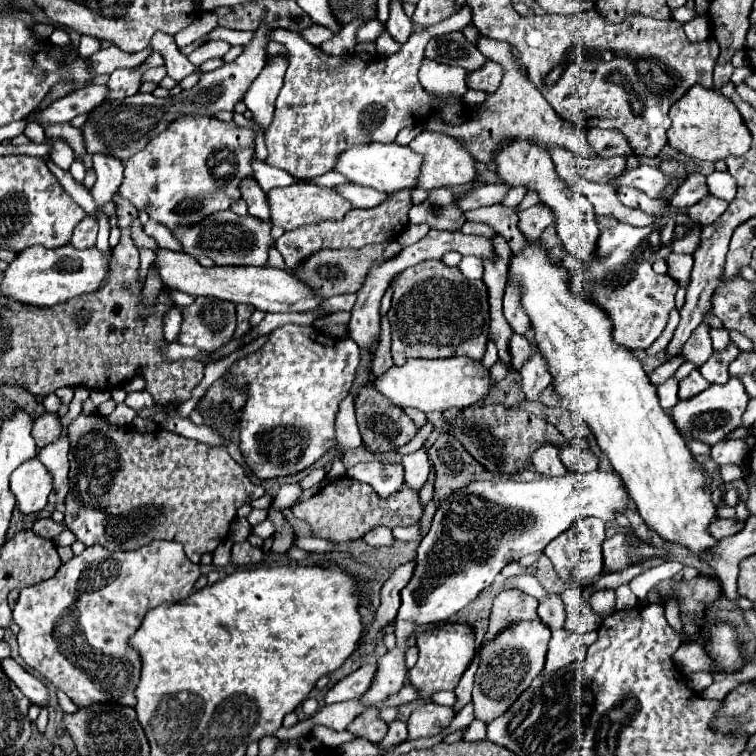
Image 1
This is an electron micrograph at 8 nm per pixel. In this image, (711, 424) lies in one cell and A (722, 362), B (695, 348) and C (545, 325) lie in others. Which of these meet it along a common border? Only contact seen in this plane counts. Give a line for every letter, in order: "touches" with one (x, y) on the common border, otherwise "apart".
A: touches (722, 383)
B: apart
C: touches (677, 427)

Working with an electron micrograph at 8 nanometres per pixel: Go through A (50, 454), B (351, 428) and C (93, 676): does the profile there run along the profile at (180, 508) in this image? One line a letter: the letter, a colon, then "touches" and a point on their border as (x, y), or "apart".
A: touches (69, 467)
B: apart
C: touches (147, 544)

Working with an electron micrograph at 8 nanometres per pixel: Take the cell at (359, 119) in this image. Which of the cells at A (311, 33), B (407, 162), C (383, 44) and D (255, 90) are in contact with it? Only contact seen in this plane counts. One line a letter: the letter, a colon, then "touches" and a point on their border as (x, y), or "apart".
A: touches (307, 41)
B: touches (359, 144)
C: touches (390, 54)
D: touches (277, 96)

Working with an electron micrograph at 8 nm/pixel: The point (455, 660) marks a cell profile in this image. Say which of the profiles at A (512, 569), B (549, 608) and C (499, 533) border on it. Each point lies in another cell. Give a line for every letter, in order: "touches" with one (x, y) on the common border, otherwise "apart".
A: apart
B: apart
C: touches (431, 626)

